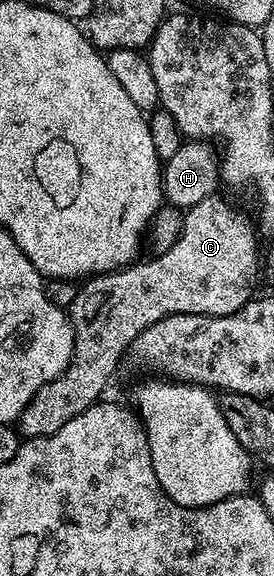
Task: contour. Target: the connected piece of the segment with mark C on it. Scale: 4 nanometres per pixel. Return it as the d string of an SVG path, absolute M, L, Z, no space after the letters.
M213 195L187 209L183 216L184 226L170 251L115 273L102 273L77 288L76 298L66 309L74 331L72 358L62 375L46 383L26 403L18 422L21 438L54 435L74 415L82 415L82 411L97 404L116 373L116 364L126 357L134 339L158 319L170 315L225 317L253 300L258 229L249 214L239 213L220 195Z

